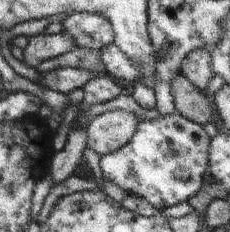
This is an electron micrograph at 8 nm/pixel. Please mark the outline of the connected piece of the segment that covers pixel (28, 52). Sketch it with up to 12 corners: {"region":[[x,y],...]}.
{"region":[[41,34],[29,38],[23,62],[37,68],[41,62],[75,50],[71,34]]}

